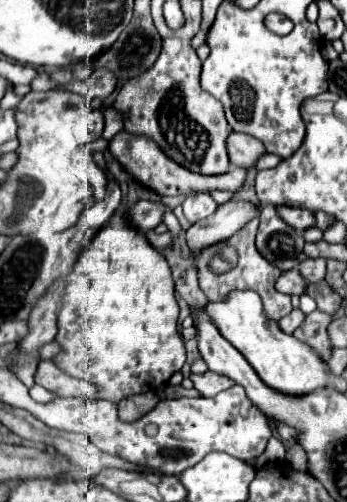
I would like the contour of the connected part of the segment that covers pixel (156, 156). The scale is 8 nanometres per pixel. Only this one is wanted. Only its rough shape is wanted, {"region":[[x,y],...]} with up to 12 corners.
{"region":[[119,131],[109,149],[143,185],[161,195],[237,191],[241,167],[193,173],[145,135]]}

